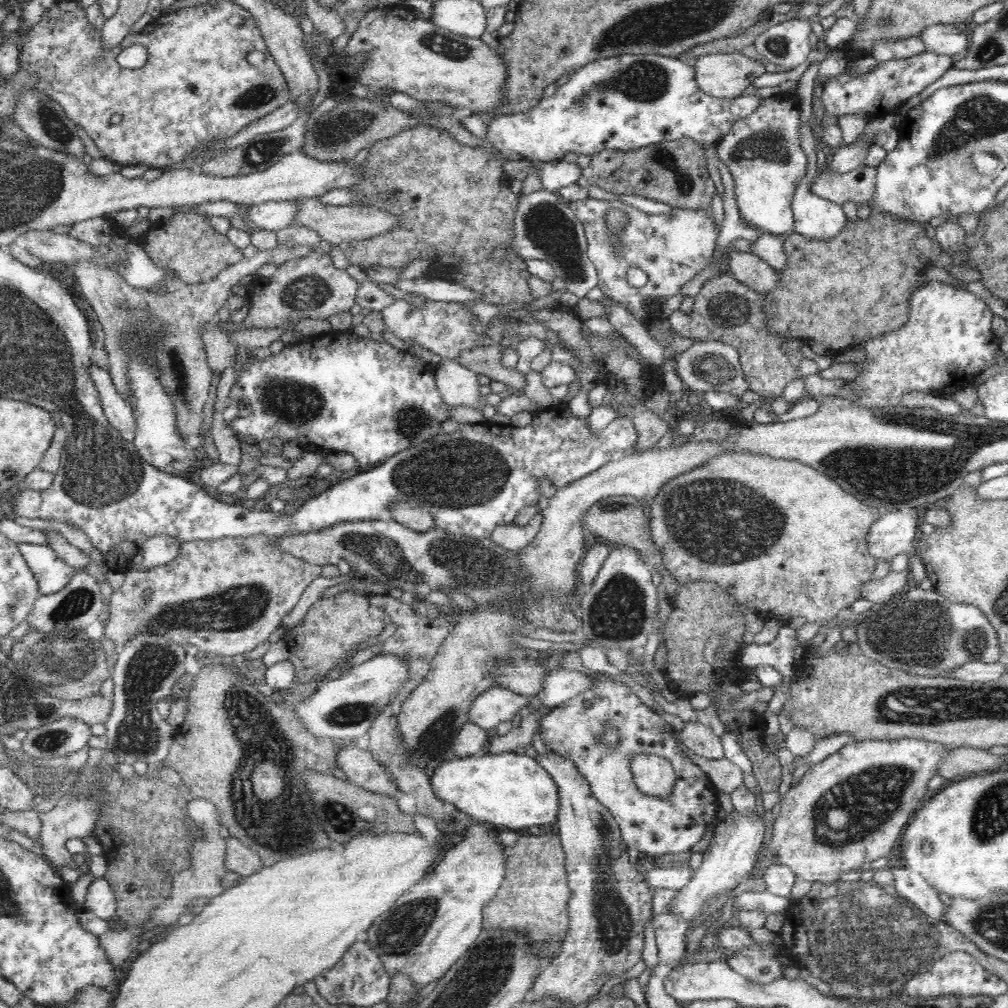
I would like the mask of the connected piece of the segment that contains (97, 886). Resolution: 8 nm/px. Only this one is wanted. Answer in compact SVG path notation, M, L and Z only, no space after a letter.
M104 877L94 878L88 886L83 908L96 914L98 918L112 918L117 910L117 902L111 884Z

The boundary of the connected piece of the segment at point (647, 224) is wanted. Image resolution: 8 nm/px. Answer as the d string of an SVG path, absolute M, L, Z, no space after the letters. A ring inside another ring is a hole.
M589 196L585 199L570 201L568 205L584 227L587 239L587 256L594 263L597 270L597 286L605 296L611 297L615 302L624 305L632 313L633 318L645 326L654 320L661 320L662 306L666 300L676 296L682 290L684 284L688 284L690 280L696 278L702 270L713 263L712 253L714 252L714 244L716 244L719 231L714 227L712 215L706 213L706 211L675 209L671 217L664 214L654 215L640 211L633 205L623 201L610 204L610 202L606 202L606 199L596 199ZM608 208L619 208L630 217L621 236L623 251L619 257L612 253L612 245L606 239L606 219L604 219L604 216L606 216ZM629 268L642 268L648 275L648 281L639 288L630 285L626 279Z

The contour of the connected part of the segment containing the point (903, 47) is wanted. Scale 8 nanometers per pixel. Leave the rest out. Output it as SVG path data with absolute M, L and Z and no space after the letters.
M920 37L908 38L882 38L872 42L870 54L877 60L892 60L894 58L910 58L920 52L924 52L926 47Z

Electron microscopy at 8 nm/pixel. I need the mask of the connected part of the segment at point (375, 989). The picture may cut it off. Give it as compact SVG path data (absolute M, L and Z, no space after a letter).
M361 934L355 944L330 970L320 973L314 980L317 992L334 1006L347 1004L352 1007L365 1007L380 1004L389 992L390 975L378 953L368 945L366 935Z

